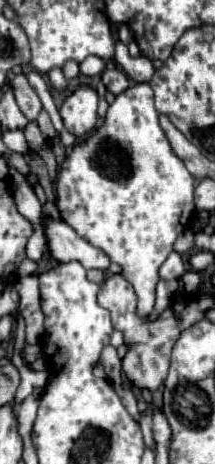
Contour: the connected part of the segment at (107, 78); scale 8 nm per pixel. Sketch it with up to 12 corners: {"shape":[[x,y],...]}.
{"shape":[[120,67],[104,69],[102,83],[114,95],[126,91],[130,81]]}

